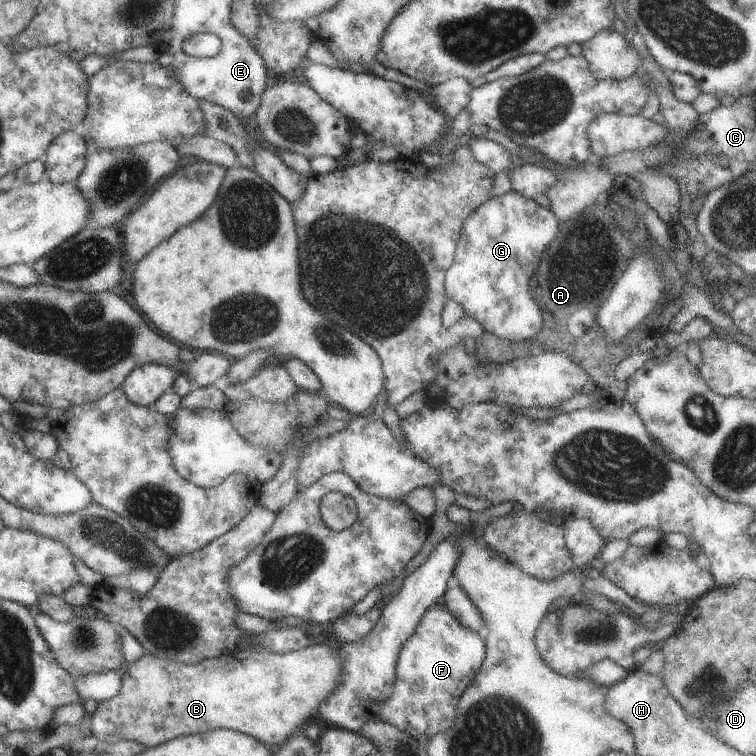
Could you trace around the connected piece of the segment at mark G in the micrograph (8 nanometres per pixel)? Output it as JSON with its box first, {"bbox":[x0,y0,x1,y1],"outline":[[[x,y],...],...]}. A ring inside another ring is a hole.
{"bbox":[444,191,558,341],"outline":[[[514,191],[489,197],[461,222],[451,265],[444,273],[445,297],[457,302],[465,317],[475,320],[483,331],[499,339],[519,341],[532,338],[541,326],[541,312],[529,295],[528,283],[545,248],[555,239],[558,224],[548,208],[543,208],[533,199],[524,198]]]}

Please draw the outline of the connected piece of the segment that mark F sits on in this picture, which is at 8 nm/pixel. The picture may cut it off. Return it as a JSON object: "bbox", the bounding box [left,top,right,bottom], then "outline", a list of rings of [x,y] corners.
{"bbox":[376,599,485,740],"outline":[[[441,599],[425,610],[405,642],[397,656],[391,694],[380,704],[376,717],[418,740],[423,735],[431,737],[451,727],[458,699],[484,660],[485,644],[477,633],[462,626],[444,608]]]}

